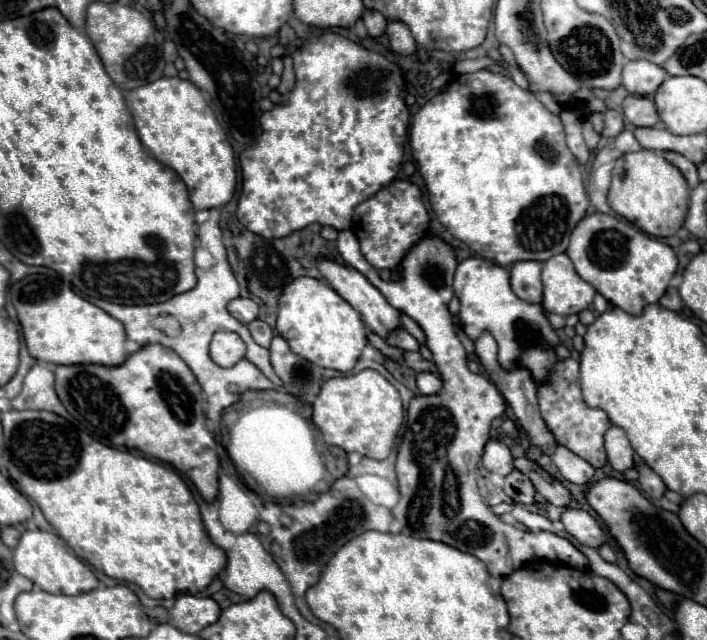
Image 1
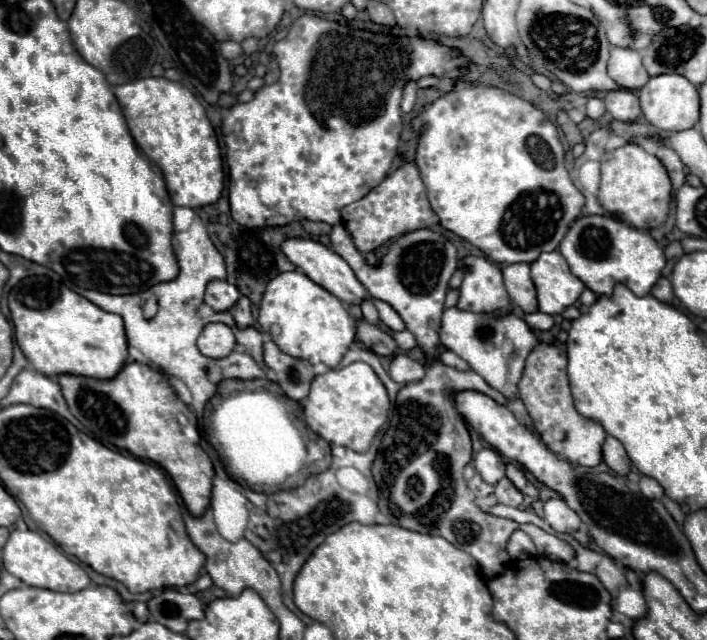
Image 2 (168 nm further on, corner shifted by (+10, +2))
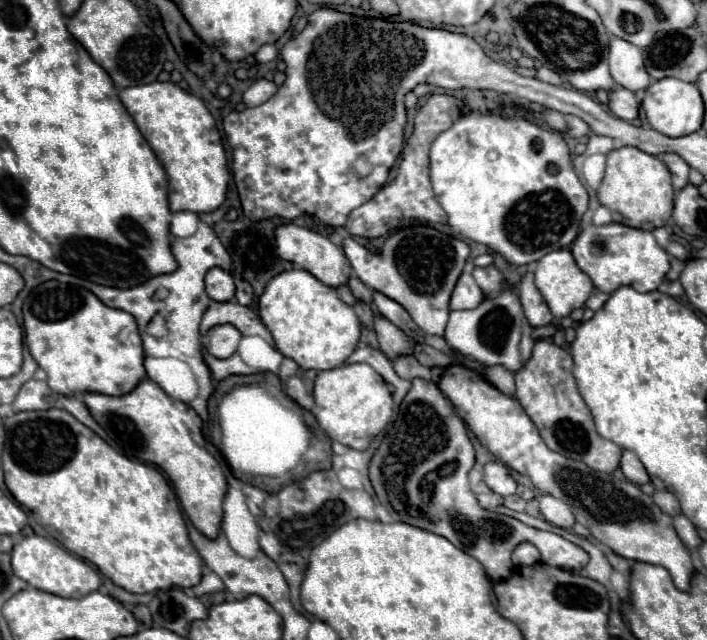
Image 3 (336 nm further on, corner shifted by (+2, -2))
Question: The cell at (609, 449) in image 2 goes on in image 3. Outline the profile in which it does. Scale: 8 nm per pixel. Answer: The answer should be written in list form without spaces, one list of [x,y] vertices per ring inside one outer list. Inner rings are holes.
[[[629,450],[623,452],[623,458],[621,458],[621,470],[623,470],[625,478],[627,478],[629,482],[637,484],[637,486],[643,486],[643,484],[649,482],[649,474],[647,474],[645,466],[643,466],[641,460],[639,460],[633,452],[629,452]]]

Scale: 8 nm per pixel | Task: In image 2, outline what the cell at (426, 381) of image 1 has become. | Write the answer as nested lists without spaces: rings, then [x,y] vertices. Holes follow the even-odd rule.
[[[397,354],[397,356],[391,360],[389,374],[391,374],[391,378],[393,378],[395,382],[399,382],[399,384],[411,384],[411,382],[419,382],[419,380],[425,376],[425,368],[423,368],[421,362],[411,360],[409,356]]]

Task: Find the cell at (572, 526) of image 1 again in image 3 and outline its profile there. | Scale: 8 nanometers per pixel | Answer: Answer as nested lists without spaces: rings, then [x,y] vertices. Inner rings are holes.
[[[541,494],[541,498],[537,500],[539,500],[539,510],[549,524],[559,526],[559,528],[571,528],[575,524],[575,516],[563,500],[557,500],[547,494]]]

